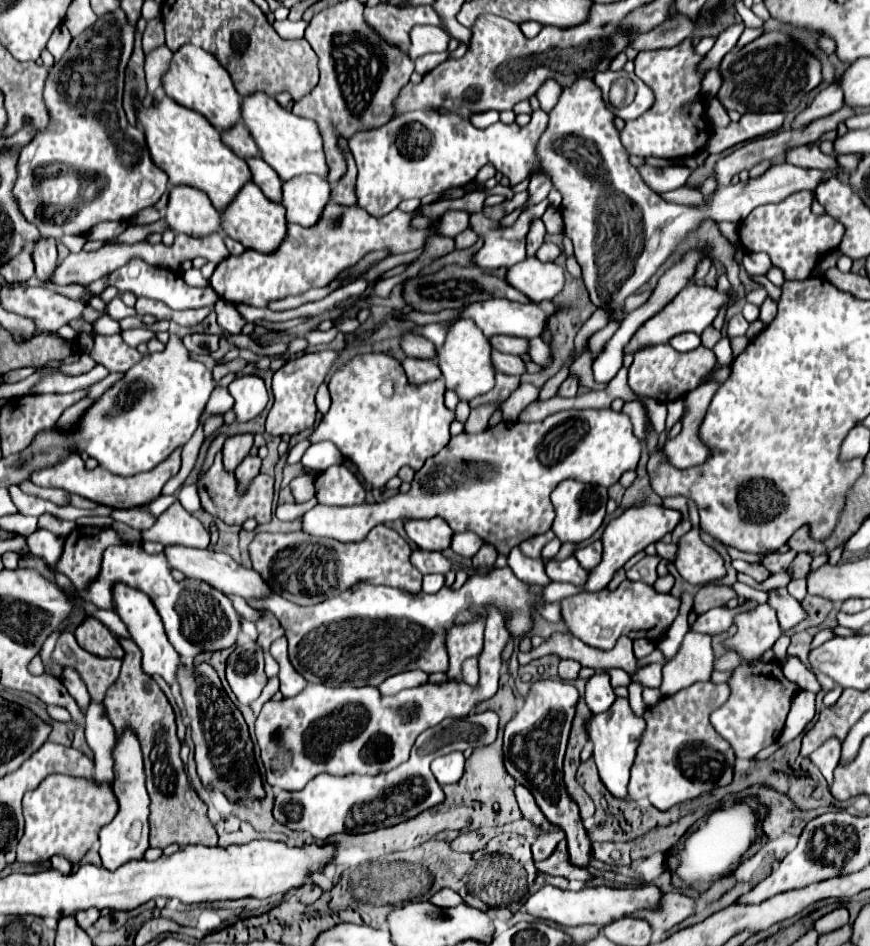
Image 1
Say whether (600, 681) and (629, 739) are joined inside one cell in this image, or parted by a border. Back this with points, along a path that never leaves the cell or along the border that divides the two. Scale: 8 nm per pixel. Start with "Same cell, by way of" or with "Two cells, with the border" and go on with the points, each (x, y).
Two cells, with the border (592, 714), (603, 713), (603, 711), (607, 711), (607, 709), (609, 709), (609, 707), (615, 702), (616, 696)

